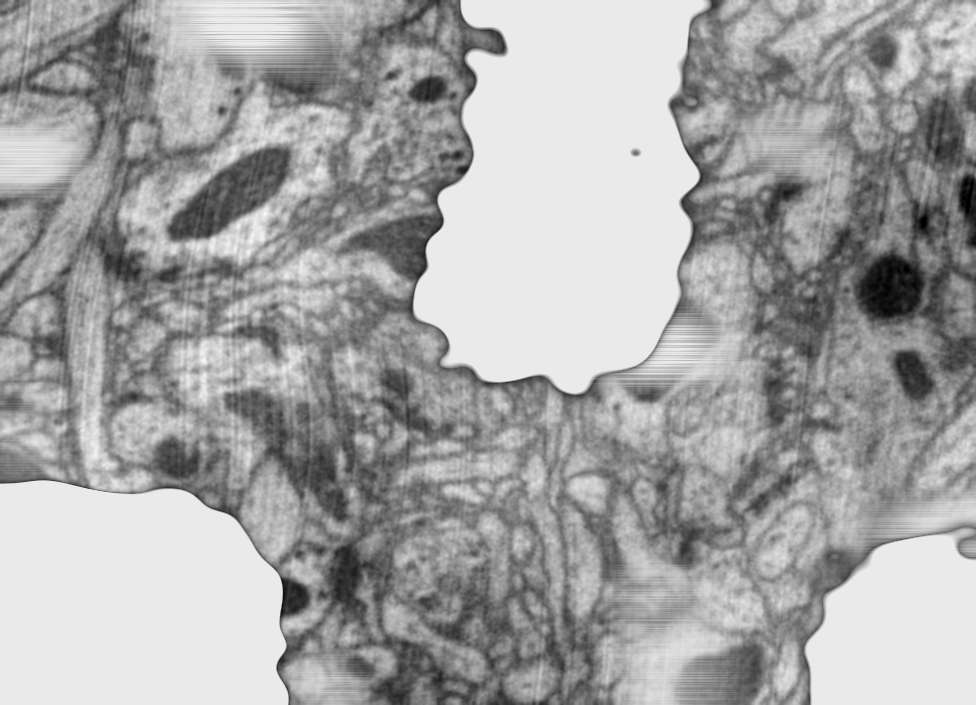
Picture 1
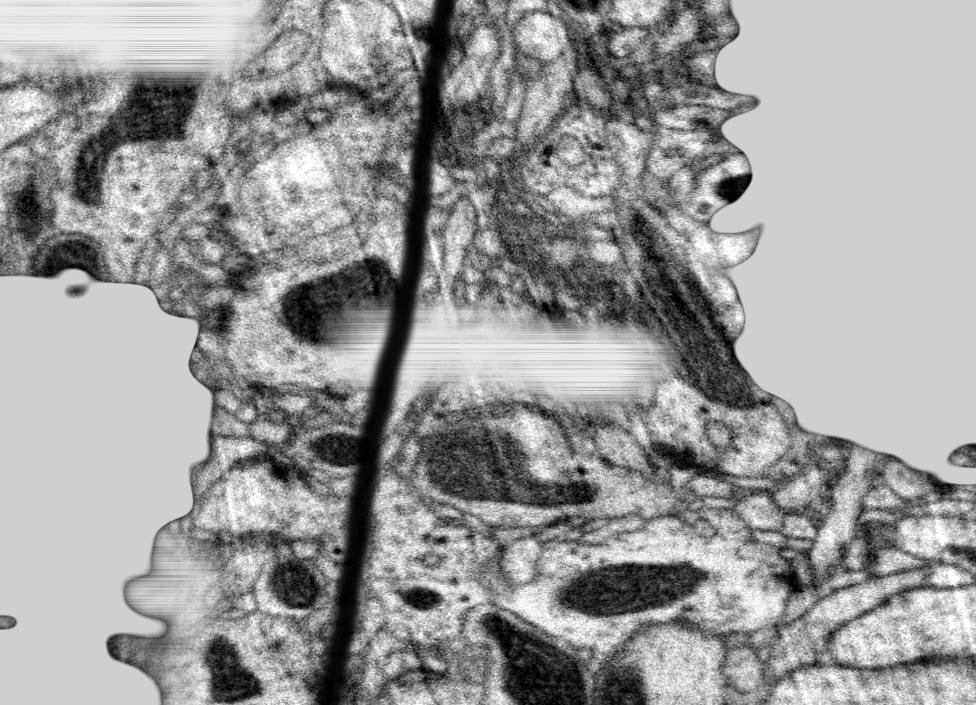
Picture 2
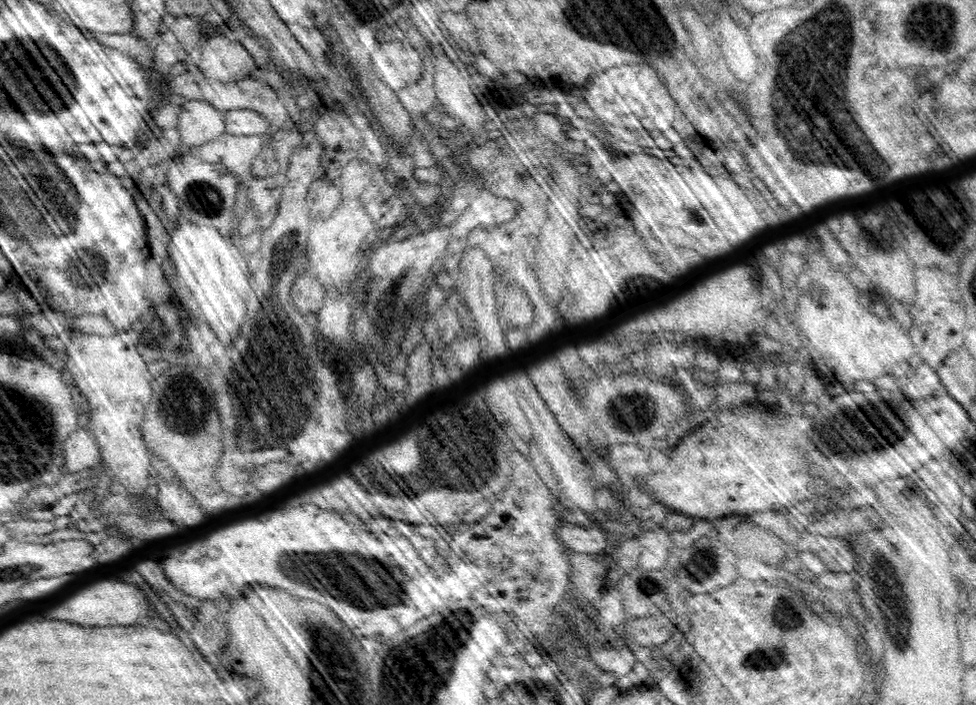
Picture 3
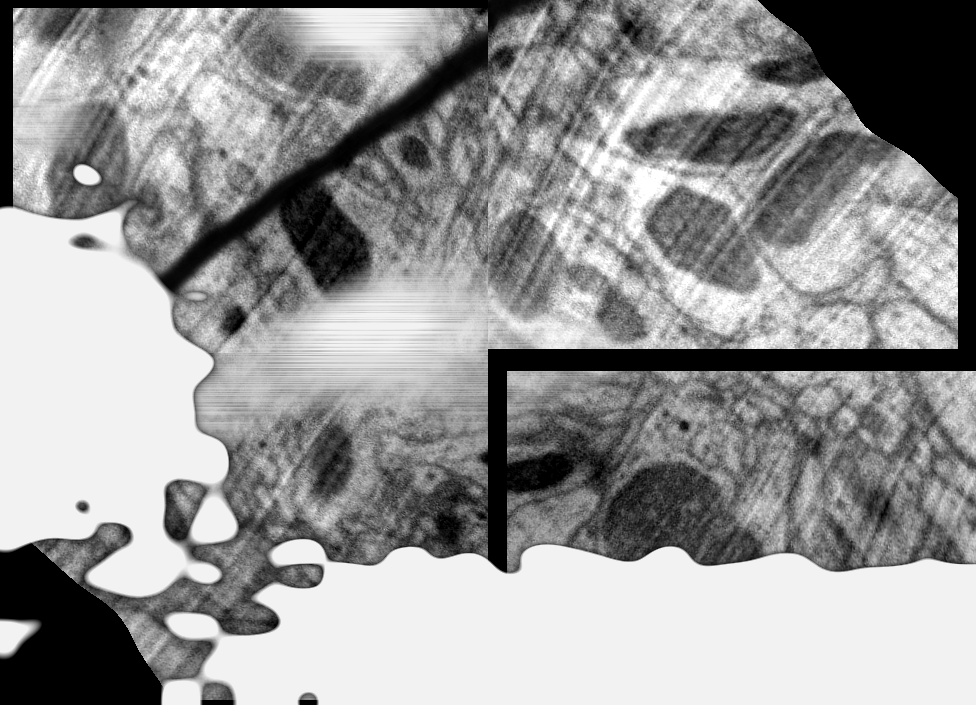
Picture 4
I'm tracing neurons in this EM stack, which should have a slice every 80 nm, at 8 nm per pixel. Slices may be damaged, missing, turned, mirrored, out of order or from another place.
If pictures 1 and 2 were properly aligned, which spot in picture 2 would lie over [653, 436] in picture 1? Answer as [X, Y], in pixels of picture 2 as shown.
[385, 211]

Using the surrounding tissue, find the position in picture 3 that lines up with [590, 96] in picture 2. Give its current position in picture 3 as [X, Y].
[349, 112]

